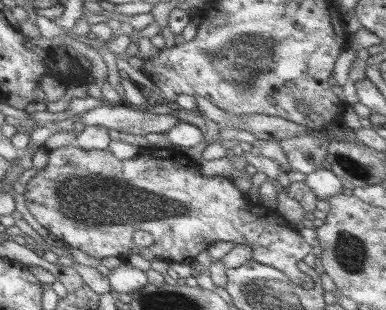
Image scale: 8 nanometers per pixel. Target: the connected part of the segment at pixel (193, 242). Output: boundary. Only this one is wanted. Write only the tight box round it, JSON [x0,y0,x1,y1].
[24,143,311,283]

